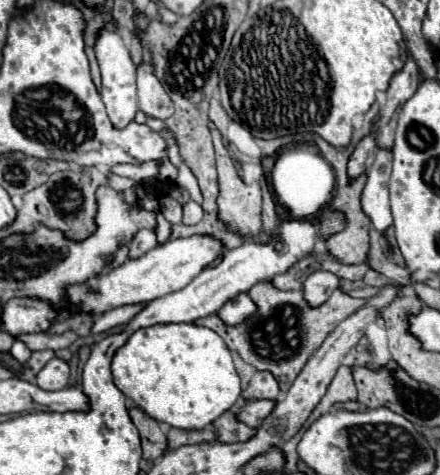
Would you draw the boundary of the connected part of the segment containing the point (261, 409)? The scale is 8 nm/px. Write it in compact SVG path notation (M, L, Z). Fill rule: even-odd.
M247 401L247 403L243 403L237 411L235 411L235 417L241 421L241 423L245 423L247 427L251 427L251 429L255 429L269 413L271 413L271 409L275 407L275 401Z

